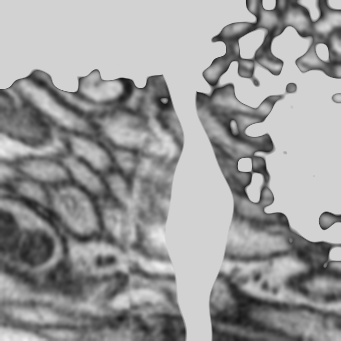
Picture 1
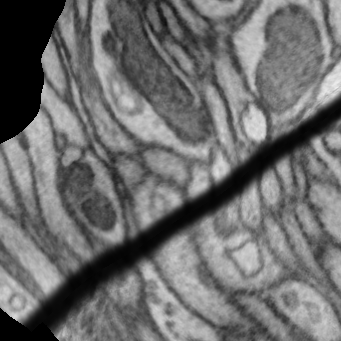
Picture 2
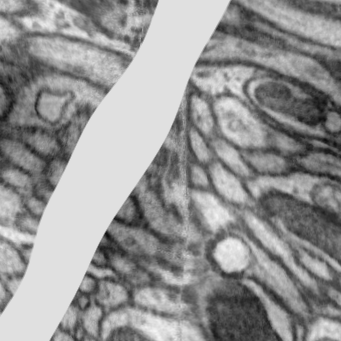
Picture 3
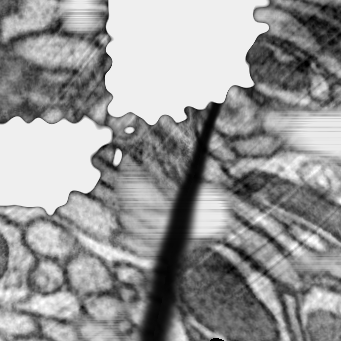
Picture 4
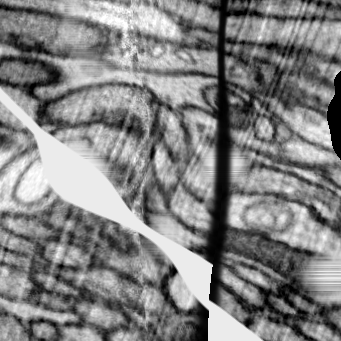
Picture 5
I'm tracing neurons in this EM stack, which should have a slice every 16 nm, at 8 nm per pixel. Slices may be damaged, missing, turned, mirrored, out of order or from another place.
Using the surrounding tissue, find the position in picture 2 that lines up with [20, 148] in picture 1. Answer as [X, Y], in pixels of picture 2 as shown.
[167, 138]

